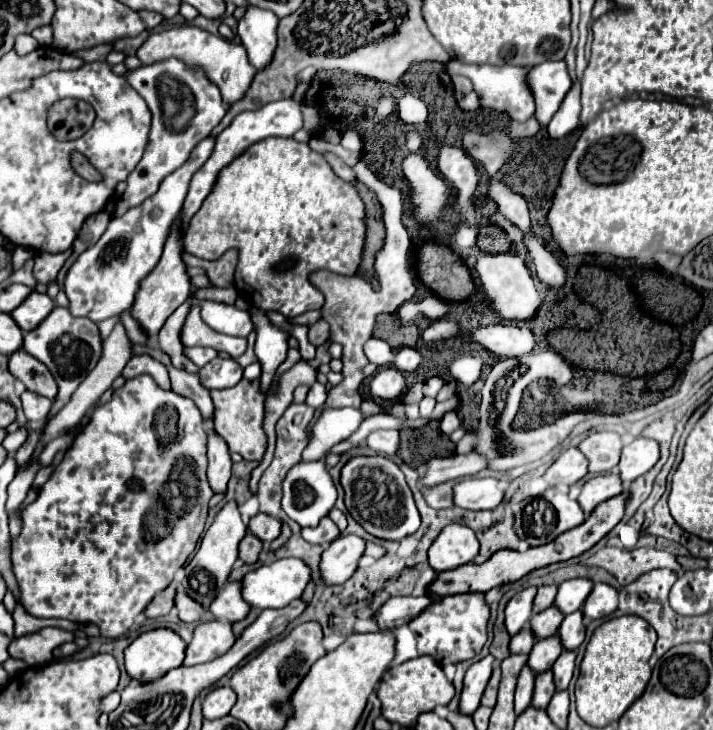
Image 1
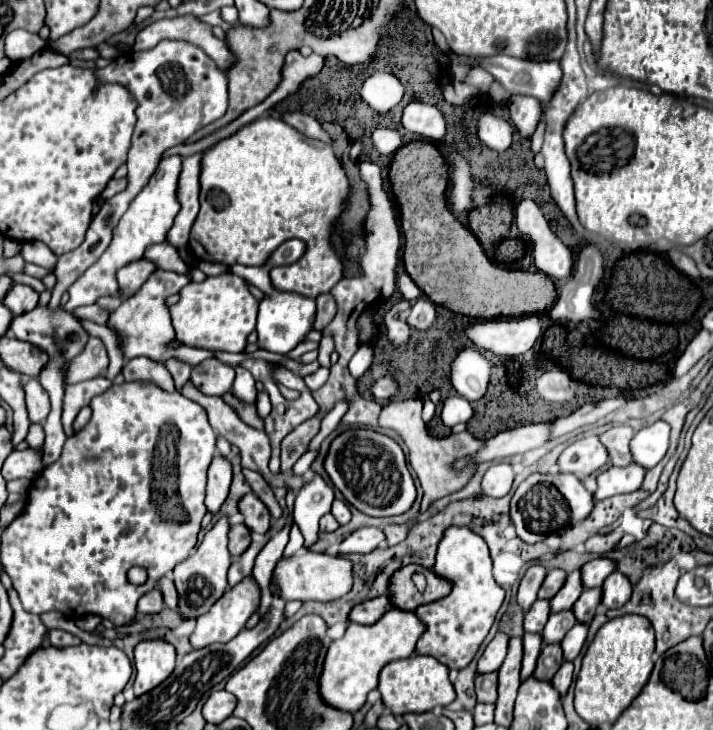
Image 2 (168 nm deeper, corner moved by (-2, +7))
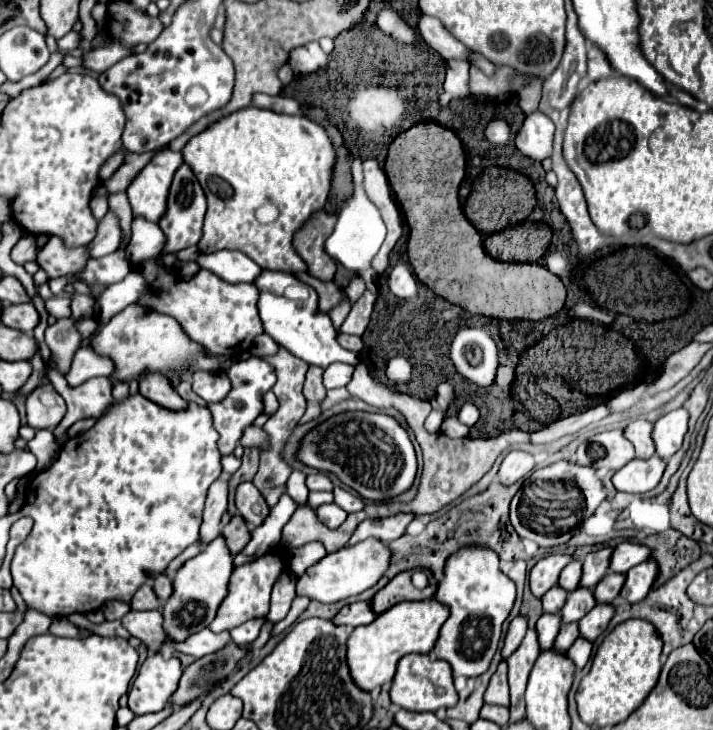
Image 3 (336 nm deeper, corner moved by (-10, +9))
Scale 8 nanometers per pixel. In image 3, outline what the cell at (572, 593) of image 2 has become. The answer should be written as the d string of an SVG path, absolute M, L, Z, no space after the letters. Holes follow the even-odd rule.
M599 549L599 551L589 553L585 557L585 561L583 561L583 575L581 575L581 581L579 581L579 589L595 587L601 581L601 577L607 571L607 563L609 563L611 551L613 549Z

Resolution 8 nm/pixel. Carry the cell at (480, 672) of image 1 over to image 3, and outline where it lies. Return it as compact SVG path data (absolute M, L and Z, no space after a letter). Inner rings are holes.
M521 615L515 617L515 619L509 623L507 637L505 637L505 643L503 643L503 649L501 649L501 657L503 657L503 659L509 659L511 653L521 645L521 641L523 641L523 637L525 637L525 631L527 631L527 619L523 619Z

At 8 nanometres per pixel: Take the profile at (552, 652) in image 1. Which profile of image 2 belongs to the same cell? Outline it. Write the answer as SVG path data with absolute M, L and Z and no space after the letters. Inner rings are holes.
M571 609L567 611L559 611L559 613L551 613L545 629L543 629L543 641L545 643L561 643L565 633L575 625L575 615Z

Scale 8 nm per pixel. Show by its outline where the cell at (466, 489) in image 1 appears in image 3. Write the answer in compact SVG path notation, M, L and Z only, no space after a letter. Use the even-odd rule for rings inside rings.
M511 451L507 453L507 457L503 459L499 473L497 473L497 481L505 487L517 483L519 479L523 479L531 469L535 467L535 459L531 453L525 451Z

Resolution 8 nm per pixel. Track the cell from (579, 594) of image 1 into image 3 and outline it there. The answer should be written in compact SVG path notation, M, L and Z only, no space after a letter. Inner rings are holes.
M621 543L615 547L615 551L611 553L611 559L609 559L609 573L627 573L631 567L647 561L649 557L649 551L647 547L643 545L637 545L637 543Z

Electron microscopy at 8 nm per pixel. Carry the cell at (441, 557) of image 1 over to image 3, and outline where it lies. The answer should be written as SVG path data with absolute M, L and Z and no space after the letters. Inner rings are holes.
M467 545L449 555L445 561L445 577L437 587L435 599L449 607L449 619L443 623L439 639L433 647L433 655L447 661L453 669L453 675L459 677L477 677L487 671L501 637L501 625L509 617L515 603L515 583L499 569L499 555L485 545Z

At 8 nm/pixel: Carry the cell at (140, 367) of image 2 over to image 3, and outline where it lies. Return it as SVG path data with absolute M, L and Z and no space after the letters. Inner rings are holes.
M143 373L139 377L139 393L155 403L161 403L161 407L171 407L173 411L179 411L179 407L187 407L187 401L177 395L171 379L163 373Z

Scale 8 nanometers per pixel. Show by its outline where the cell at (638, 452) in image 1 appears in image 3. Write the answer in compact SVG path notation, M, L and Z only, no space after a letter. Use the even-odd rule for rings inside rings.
M683 407L657 419L651 437L655 443L657 455L661 459L667 461L673 453L677 453L677 449L683 443L683 435L687 433L687 421L689 421L689 415Z

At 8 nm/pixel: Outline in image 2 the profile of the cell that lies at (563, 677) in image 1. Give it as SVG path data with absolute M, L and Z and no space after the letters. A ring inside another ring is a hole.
M577 623L577 625L567 633L567 637L561 641L563 655L565 655L567 661L573 661L573 659L579 655L581 647L583 647L583 643L585 643L585 639L587 639L587 631L589 631L589 625Z

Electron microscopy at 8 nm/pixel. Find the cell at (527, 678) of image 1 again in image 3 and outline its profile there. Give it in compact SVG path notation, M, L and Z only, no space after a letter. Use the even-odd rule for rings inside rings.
M541 615L539 621L537 621L537 635L539 635L539 645L541 645L541 651L547 651L549 647L553 647L553 641L559 633L559 627L561 627L561 619L559 615Z

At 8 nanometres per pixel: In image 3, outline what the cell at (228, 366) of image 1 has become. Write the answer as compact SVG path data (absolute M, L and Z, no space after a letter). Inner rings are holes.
M195 371L191 375L191 381L193 381L193 391L207 403L221 401L231 391L231 381L227 379L225 371Z

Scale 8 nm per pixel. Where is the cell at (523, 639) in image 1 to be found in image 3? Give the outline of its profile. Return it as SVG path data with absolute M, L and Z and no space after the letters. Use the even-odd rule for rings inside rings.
M551 587L545 595L543 595L543 613L559 613L565 605L567 599L567 591L563 591L561 587Z

